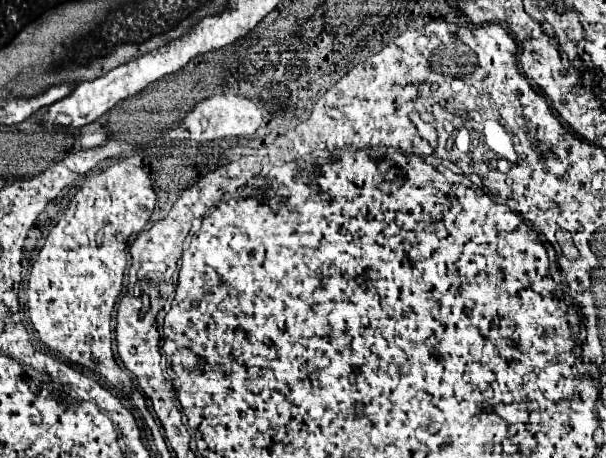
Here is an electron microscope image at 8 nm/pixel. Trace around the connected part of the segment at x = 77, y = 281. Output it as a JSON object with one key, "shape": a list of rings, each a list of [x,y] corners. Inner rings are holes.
{"shape":[[[115,163],[105,171],[97,171],[97,179],[87,179],[83,189],[77,191],[67,201],[67,209],[63,209],[57,225],[47,235],[45,245],[41,247],[29,275],[27,285],[27,305],[29,317],[39,333],[39,339],[51,351],[61,353],[69,361],[89,367],[95,373],[103,375],[113,385],[133,385],[127,377],[127,371],[115,363],[113,357],[113,307],[123,291],[123,277],[130,267],[127,241],[131,235],[139,233],[157,203],[155,189],[151,177],[135,165],[129,163]]]}

